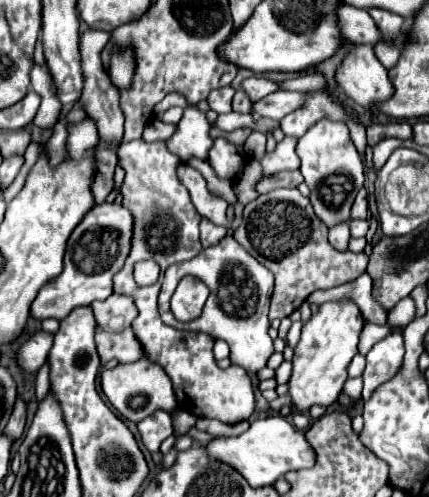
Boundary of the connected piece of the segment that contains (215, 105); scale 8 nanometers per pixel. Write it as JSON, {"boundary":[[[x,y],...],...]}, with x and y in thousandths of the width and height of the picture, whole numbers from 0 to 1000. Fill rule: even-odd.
{"boundary":[[[538,173],[497,181],[497,185],[487,189],[487,197],[483,197],[487,217],[501,221],[506,229],[529,229],[529,225],[538,225],[538,201],[543,201],[543,189],[548,189],[548,177],[538,177]]]}

